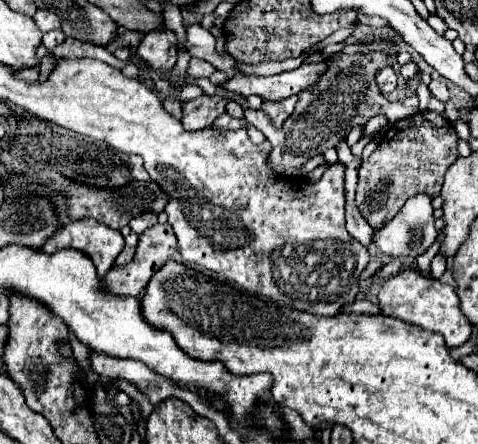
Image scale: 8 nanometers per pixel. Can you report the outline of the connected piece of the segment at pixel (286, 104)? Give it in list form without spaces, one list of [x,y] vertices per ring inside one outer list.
[[[284,98],[284,100],[278,100],[278,102],[262,102],[262,112],[270,116],[270,122],[280,128],[284,124],[284,120],[294,112],[294,104],[296,104],[296,98]]]

